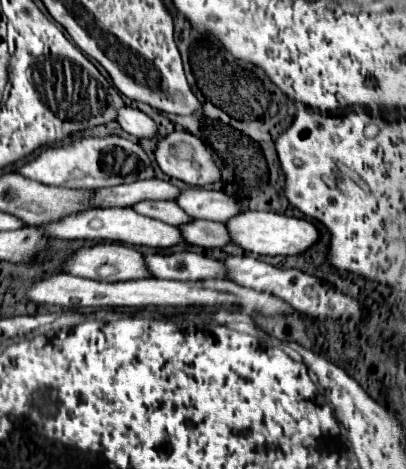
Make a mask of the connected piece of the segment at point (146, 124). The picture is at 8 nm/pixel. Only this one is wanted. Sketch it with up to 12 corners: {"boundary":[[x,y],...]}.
{"boundary":[[134,108],[118,110],[118,124],[136,138],[154,138],[156,124]]}

